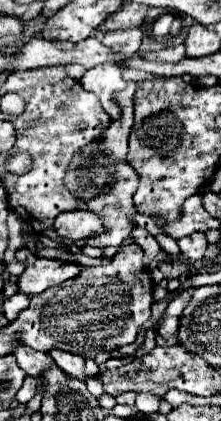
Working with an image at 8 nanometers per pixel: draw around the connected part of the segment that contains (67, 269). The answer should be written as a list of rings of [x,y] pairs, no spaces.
[[[37,259],[33,265],[29,265],[23,275],[17,281],[19,293],[33,297],[41,291],[45,291],[51,285],[59,285],[65,279],[71,279],[79,273],[77,265],[57,259]]]

